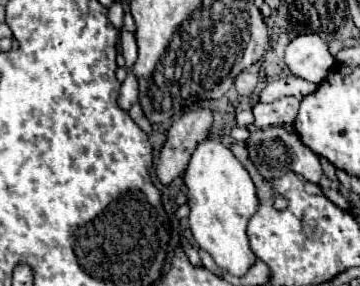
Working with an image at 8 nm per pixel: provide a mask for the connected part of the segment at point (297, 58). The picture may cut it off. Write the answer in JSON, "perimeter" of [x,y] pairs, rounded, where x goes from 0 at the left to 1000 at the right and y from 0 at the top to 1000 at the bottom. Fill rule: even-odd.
{"perimeter":[[[861,119],[861,126],[828,126],[800,154],[794,224],[828,273],[889,294],[906,280],[933,210],[911,182],[906,147],[883,119]]]}

